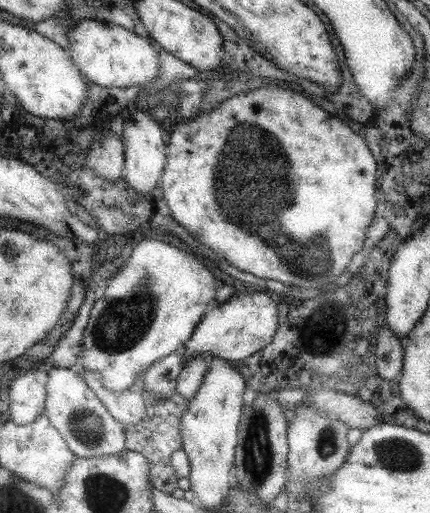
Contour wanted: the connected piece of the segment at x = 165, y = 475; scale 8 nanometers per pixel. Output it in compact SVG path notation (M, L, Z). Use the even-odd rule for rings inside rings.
M144 368L132 385L132 389L140 392L145 397L147 416L139 424L125 428L125 446L126 450L145 454L151 467L150 482L153 483L155 489L171 494L175 489L179 489L179 477L173 466L173 453L183 448L184 434L181 433L181 421L191 399L178 392L168 399L153 396L150 390L145 389L145 373L147 370Z

